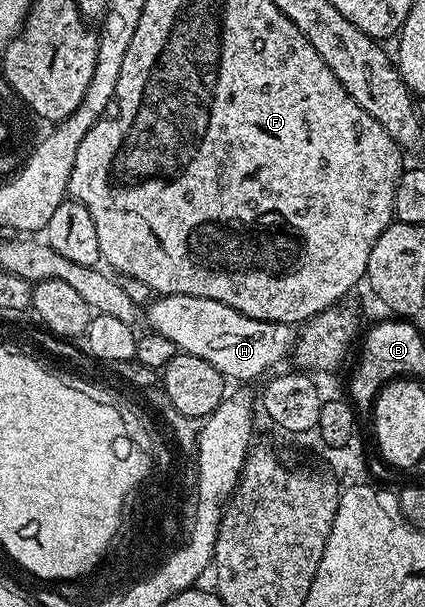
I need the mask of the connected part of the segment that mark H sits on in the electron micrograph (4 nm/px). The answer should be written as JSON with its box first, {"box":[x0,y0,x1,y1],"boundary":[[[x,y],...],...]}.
{"box":[147,295,298,381],"boundary":[[[163,295],[154,298],[147,307],[147,321],[148,317],[153,326],[150,328],[167,337],[178,352],[203,357],[203,361],[215,365],[229,381],[257,379],[264,371],[272,372],[272,367],[292,352],[298,336],[288,323],[259,321],[207,297]]]}

